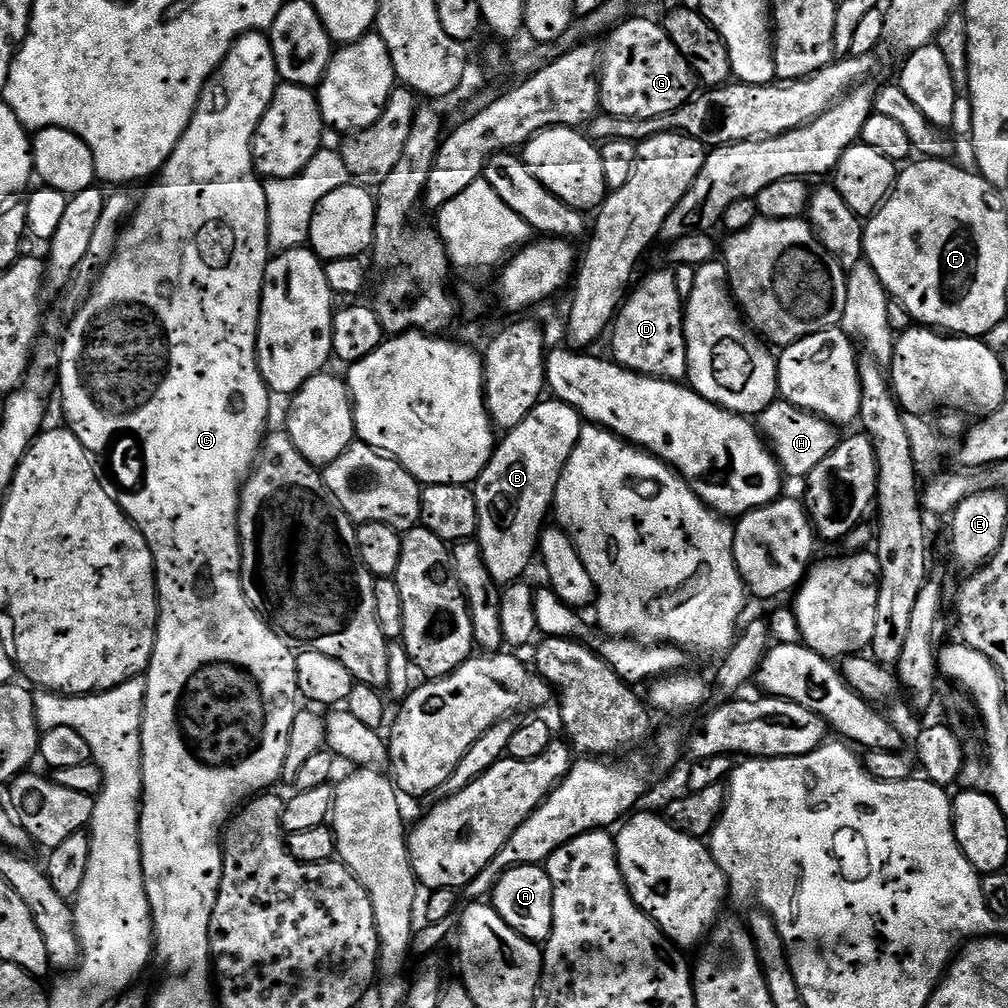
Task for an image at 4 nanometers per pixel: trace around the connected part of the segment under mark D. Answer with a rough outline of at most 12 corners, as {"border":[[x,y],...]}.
{"border":[[671,267],[629,291],[610,328],[623,368],[688,374]]}

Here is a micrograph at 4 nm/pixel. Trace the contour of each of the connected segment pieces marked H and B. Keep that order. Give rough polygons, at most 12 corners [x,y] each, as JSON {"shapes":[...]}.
{"shapes":[[[777,398],[758,427],[785,477],[806,478],[837,425]],[[541,399],[474,482],[497,585],[538,556],[582,417]]]}

